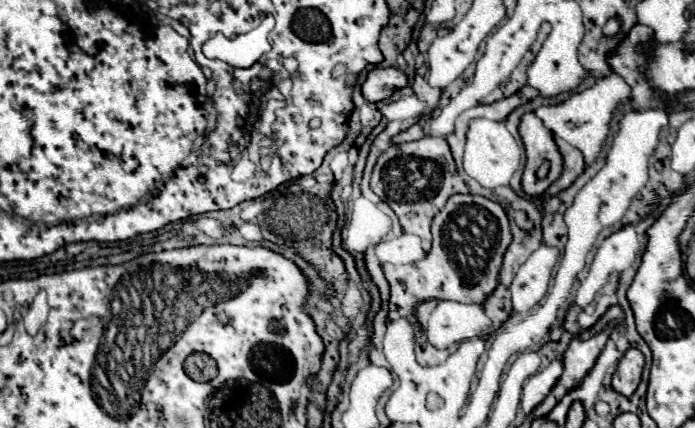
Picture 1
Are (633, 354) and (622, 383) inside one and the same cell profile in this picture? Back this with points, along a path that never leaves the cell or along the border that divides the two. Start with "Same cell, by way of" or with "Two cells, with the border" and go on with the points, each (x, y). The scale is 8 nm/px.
Same cell, by way of (627, 369)

